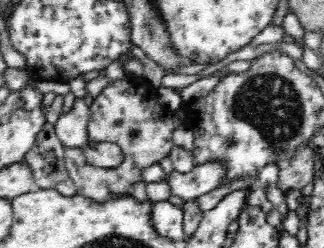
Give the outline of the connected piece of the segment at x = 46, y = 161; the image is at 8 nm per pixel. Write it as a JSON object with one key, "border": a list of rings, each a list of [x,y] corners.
{"border":[[[45,120],[36,136],[35,145],[23,160],[31,168],[36,184],[43,189],[57,190],[65,197],[77,195],[77,188],[66,172],[65,146],[57,136],[54,123]]]}

